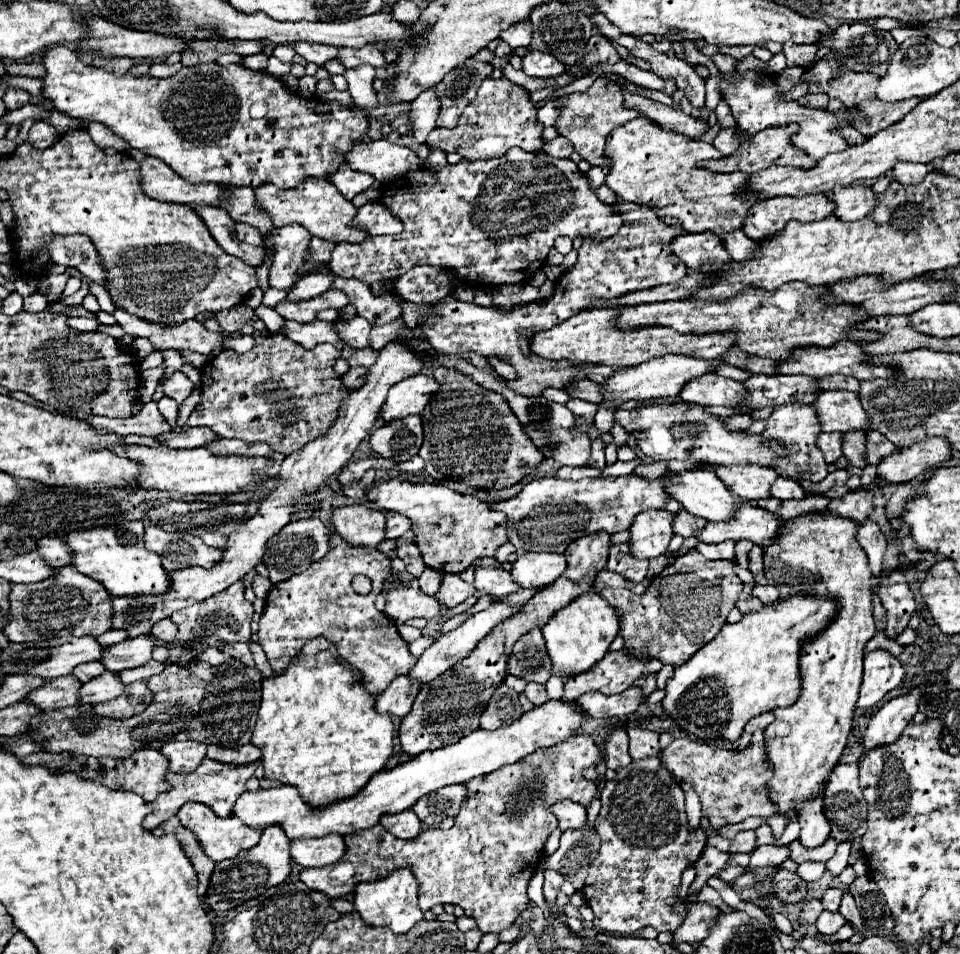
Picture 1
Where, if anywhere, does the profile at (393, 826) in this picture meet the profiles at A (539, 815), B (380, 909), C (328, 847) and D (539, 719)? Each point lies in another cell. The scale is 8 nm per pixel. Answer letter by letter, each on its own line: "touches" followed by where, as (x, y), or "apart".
A: touches (395, 835)
B: apart
C: apart
D: touches (393, 813)

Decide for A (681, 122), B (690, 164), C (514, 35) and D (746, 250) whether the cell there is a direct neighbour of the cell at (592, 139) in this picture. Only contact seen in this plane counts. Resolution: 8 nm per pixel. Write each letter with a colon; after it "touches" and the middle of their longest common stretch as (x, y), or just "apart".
A: touches (629, 107)
B: touches (613, 131)
C: apart
D: apart

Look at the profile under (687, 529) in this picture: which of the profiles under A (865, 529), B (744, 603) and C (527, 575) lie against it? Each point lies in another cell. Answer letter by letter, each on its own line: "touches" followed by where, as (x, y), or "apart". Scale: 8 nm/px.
A: apart
B: apart
C: apart

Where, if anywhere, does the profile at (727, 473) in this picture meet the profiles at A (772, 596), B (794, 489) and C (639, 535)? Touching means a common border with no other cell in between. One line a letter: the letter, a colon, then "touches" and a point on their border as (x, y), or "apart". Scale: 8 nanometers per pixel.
A: apart
B: touches (771, 485)
C: apart

